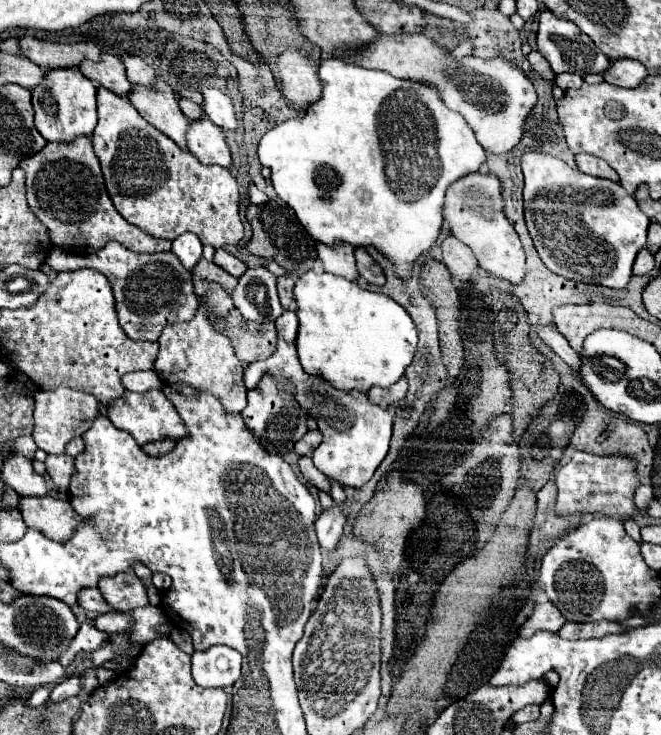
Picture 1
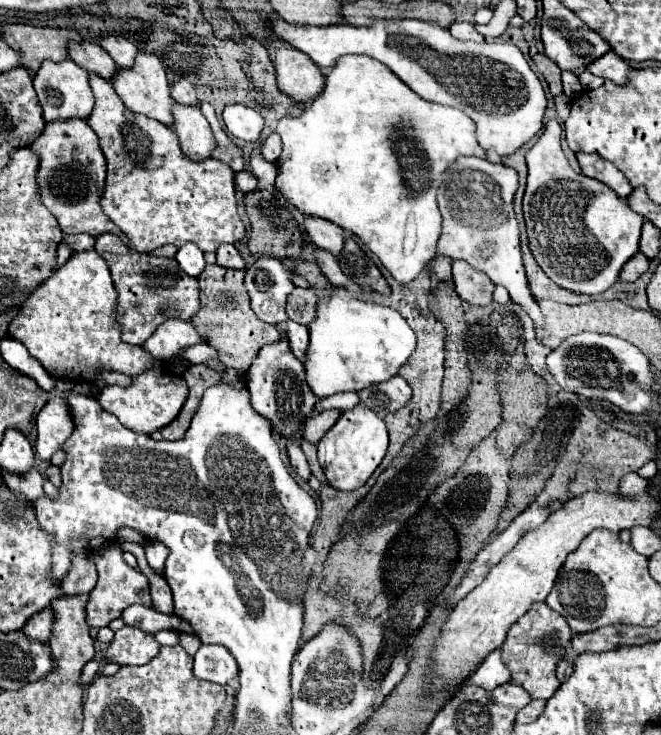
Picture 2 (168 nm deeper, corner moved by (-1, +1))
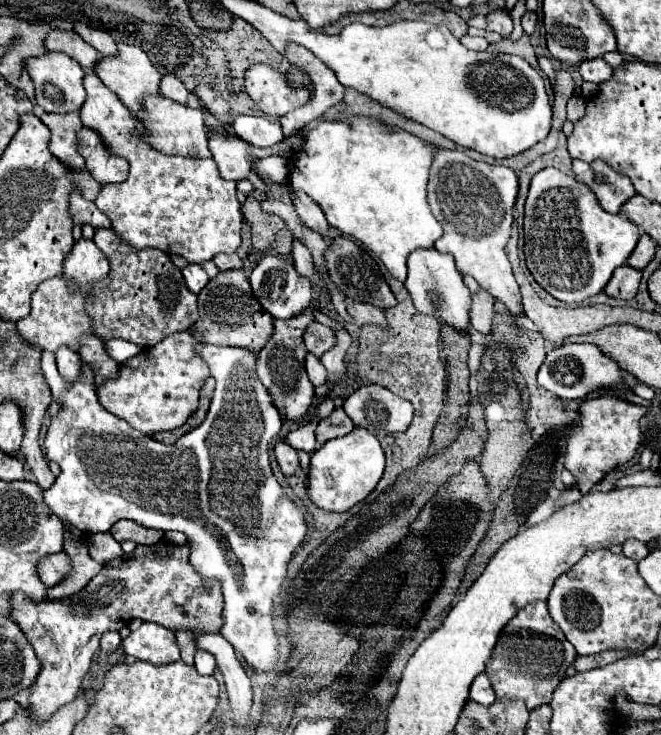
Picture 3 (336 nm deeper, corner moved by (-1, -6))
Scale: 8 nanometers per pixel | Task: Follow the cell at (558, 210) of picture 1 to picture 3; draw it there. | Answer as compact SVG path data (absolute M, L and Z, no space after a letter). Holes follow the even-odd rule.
M554 167L542 169L532 179L526 199L524 235L526 267L544 291L564 303L580 303L598 295L614 269L626 263L640 237L634 223L604 211L586 185Z

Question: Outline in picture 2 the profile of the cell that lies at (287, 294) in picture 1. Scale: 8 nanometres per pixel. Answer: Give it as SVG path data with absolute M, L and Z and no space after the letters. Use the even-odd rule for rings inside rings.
M294 288L292 294L288 296L288 306L286 306L286 314L290 320L308 326L314 320L314 302L316 296L312 292L312 288Z

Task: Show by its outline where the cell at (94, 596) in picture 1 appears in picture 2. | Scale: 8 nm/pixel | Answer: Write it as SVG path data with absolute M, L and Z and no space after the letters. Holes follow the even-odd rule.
M78 554L72 560L70 572L64 576L62 590L64 594L88 594L96 586L96 566L94 556Z

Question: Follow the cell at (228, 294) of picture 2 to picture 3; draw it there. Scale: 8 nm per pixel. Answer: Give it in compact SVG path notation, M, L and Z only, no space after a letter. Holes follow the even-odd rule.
M242 269L222 271L210 279L208 285L198 293L198 311L200 319L194 323L192 333L204 343L244 347L258 353L272 337L274 319L262 309L262 305L258 305Z

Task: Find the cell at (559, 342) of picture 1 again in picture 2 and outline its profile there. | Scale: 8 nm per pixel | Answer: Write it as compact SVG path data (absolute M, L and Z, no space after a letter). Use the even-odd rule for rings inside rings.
M462 156L444 172L442 180L444 182L438 190L438 206L442 212L438 252L466 260L474 268L482 270L494 284L502 284L510 292L510 298L528 312L534 324L542 326L542 312L528 290L520 250L520 230L512 206L512 198L518 188L518 174L502 164Z

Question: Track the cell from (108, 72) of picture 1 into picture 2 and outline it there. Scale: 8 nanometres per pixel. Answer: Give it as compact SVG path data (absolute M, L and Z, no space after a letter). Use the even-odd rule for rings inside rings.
M70 42L70 60L74 60L84 70L88 70L92 74L98 74L98 76L102 76L106 80L112 80L118 74L116 62L98 44Z

